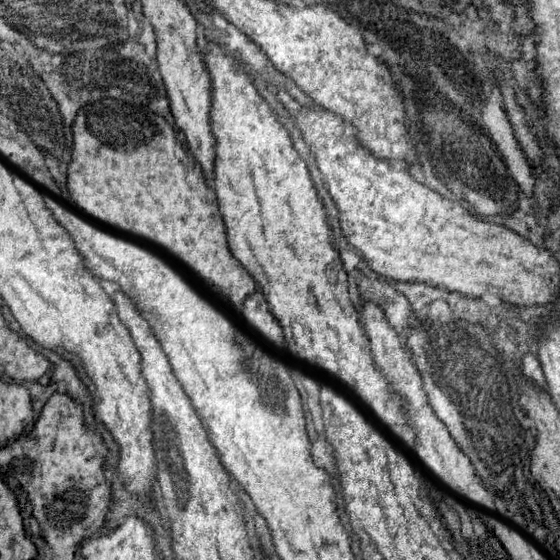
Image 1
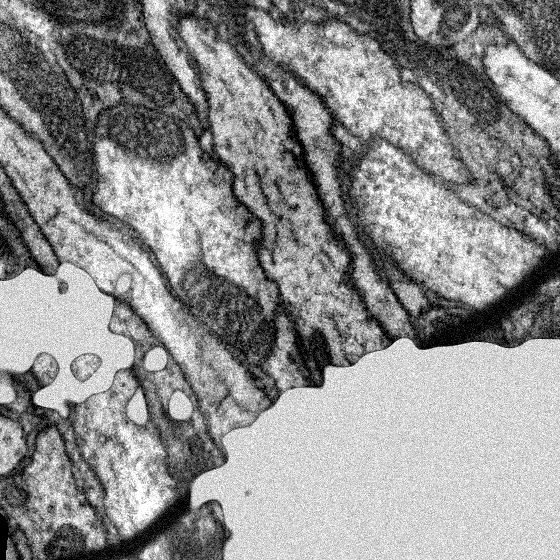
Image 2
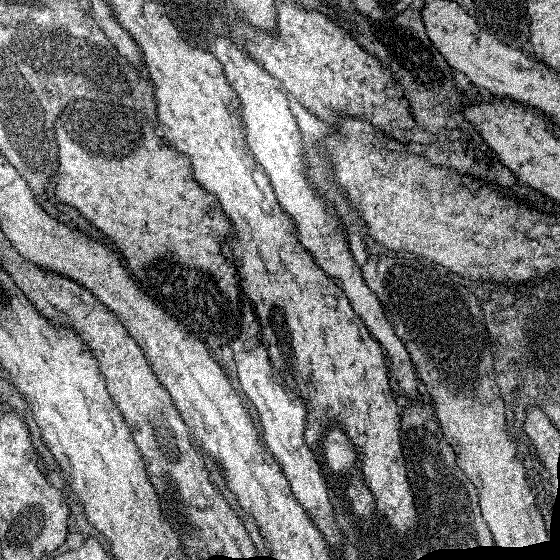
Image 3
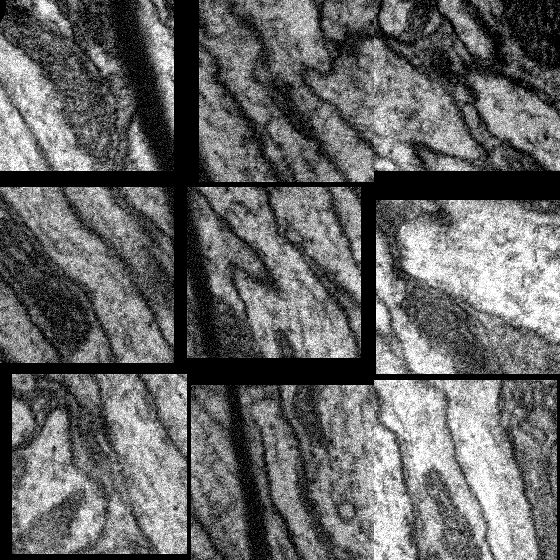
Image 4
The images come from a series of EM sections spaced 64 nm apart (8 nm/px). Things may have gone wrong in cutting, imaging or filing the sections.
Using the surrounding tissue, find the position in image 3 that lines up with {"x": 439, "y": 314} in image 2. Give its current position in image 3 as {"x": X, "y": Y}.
{"x": 392, "y": 269}

